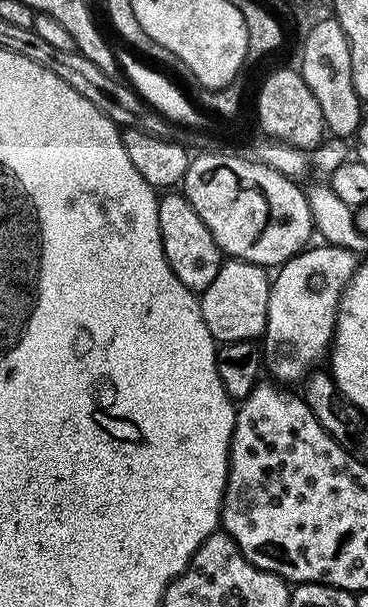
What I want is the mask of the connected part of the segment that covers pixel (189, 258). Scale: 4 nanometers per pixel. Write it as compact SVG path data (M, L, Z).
M165 192L158 197L159 236L163 244L163 252L167 256L167 264L175 276L179 276L179 284L194 292L203 292L215 280L219 272L223 255L215 244L215 236L207 232L207 224L199 220L199 212L191 208L184 193Z

